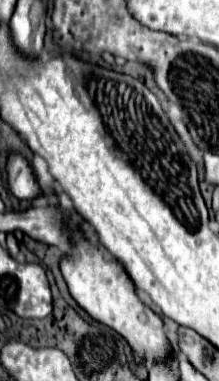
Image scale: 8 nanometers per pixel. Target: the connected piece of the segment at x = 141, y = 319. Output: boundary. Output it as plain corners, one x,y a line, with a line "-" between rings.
80,233
74,239
76,239
74,251
78,255
68,255
66,259
62,259
60,269
68,283
70,293
78,301
78,305
82,309
86,309
96,321
112,327
122,337
126,337
126,341
130,343
130,347
134,351
136,361
144,361
148,357
150,359
166,357
168,339
162,329
162,319
138,299
134,283
120,269
118,261
104,257
102,249
98,249
98,245
92,241
86,241
86,237
82,237

